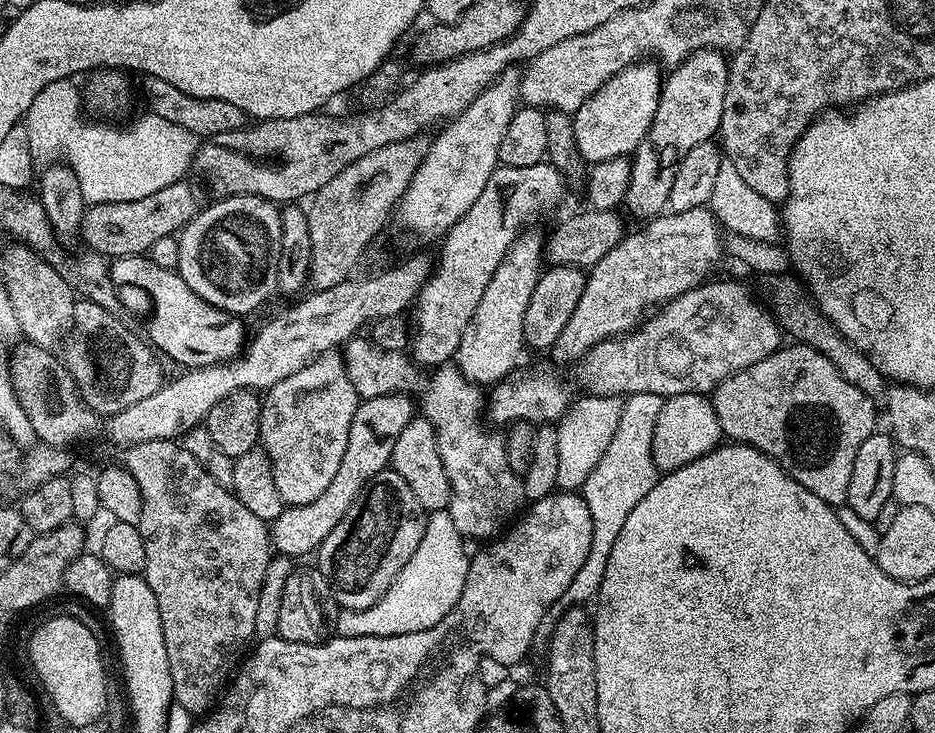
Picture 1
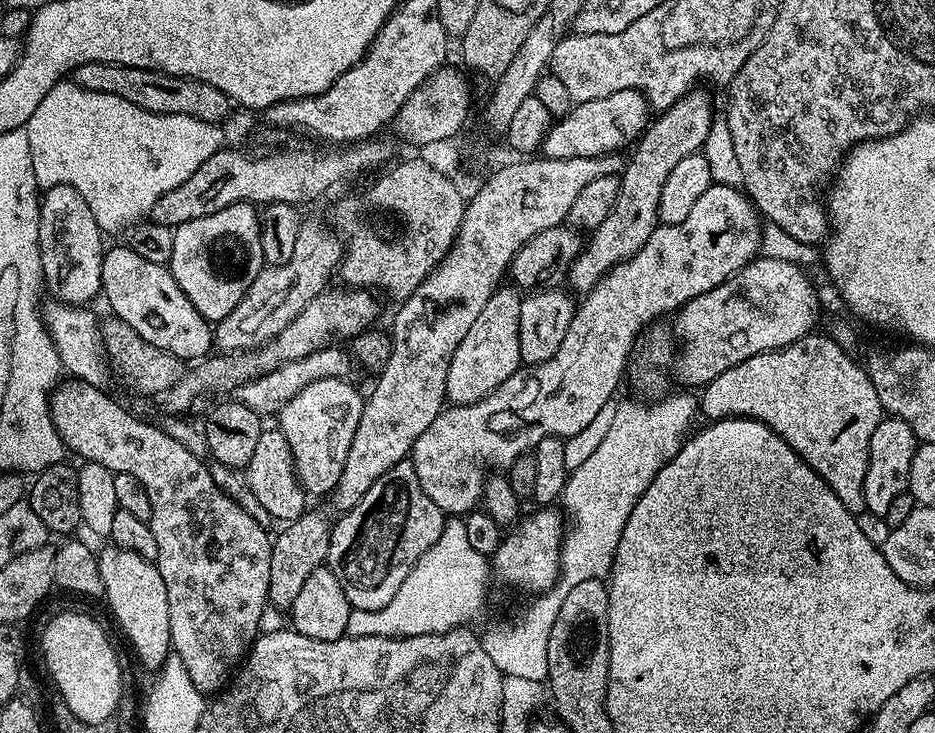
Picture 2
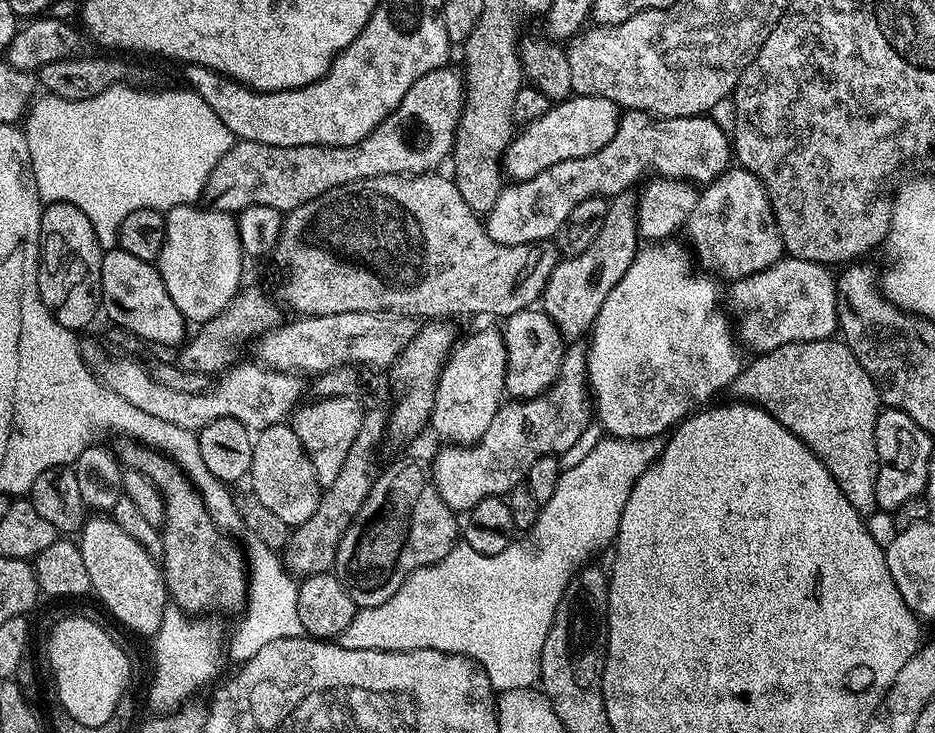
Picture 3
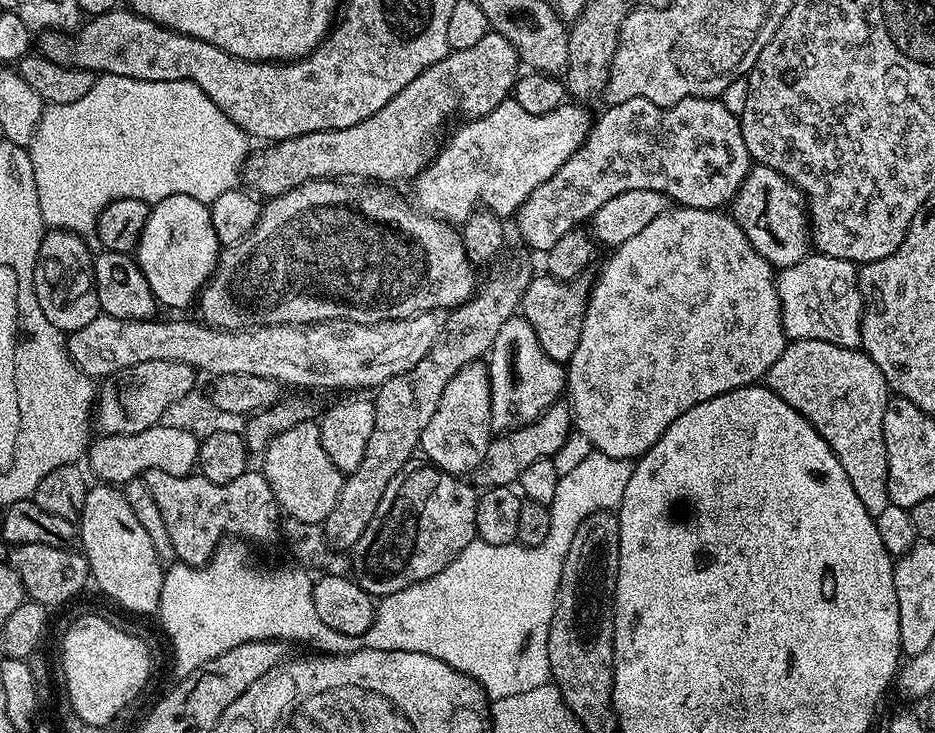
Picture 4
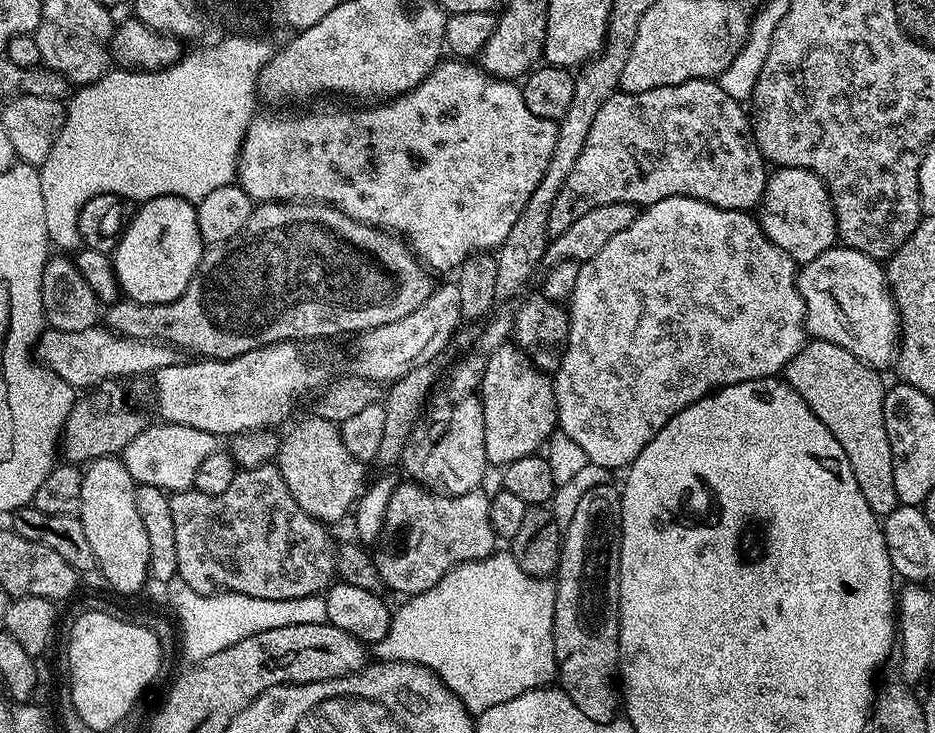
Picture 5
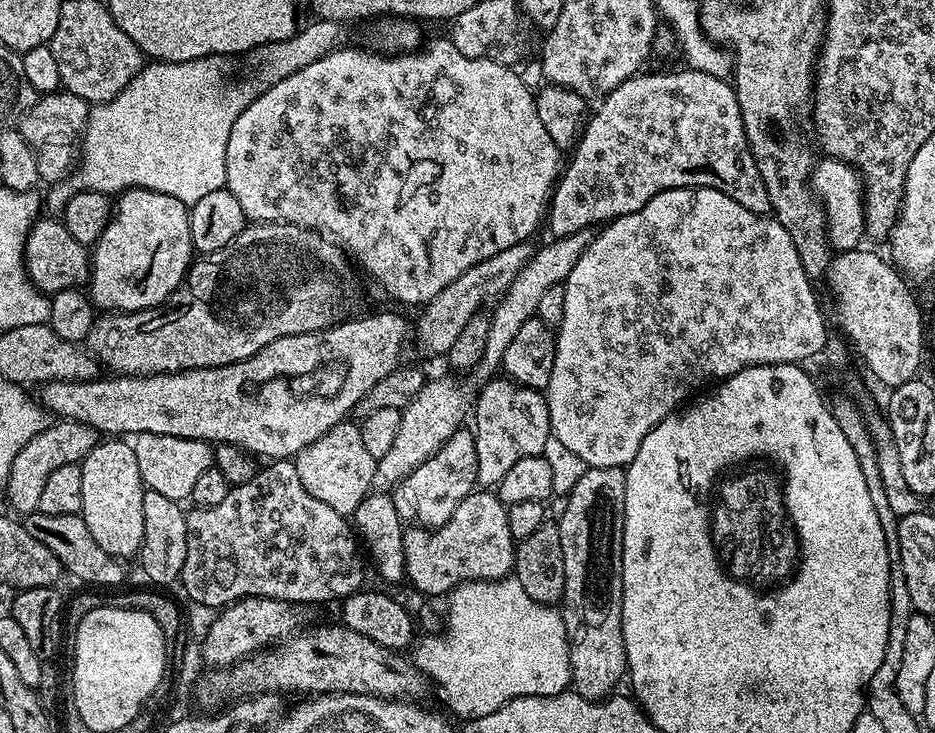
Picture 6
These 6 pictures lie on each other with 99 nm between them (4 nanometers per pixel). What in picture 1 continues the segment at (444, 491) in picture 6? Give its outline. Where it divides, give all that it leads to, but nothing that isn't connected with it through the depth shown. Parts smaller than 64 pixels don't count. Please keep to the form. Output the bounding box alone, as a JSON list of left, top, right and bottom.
[454,231,546,386]

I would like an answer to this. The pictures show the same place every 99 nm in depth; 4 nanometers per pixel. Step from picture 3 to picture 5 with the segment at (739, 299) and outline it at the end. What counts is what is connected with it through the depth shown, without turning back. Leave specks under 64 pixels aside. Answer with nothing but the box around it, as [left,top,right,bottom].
[796,246,900,370]

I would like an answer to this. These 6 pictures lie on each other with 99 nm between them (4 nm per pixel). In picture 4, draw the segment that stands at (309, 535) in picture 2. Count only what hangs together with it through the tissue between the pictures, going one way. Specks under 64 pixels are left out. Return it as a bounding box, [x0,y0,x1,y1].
[322,264,534,550]

